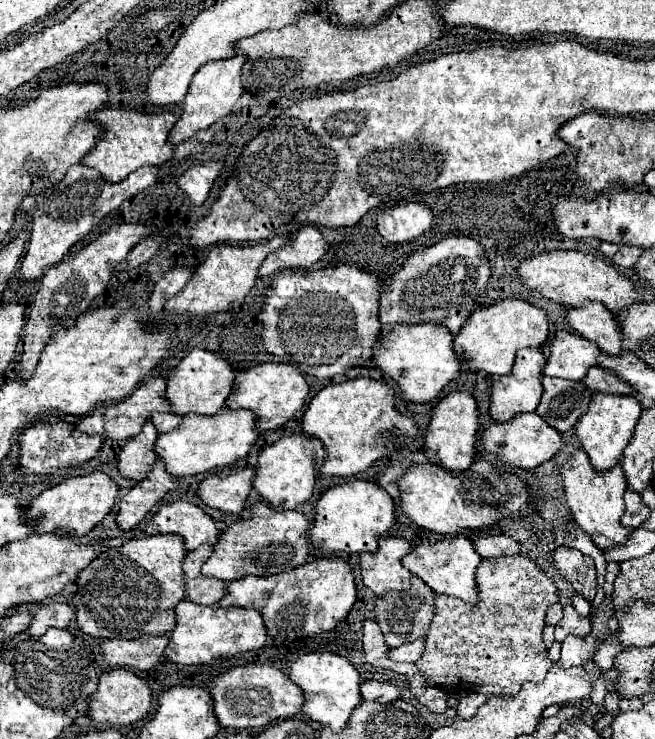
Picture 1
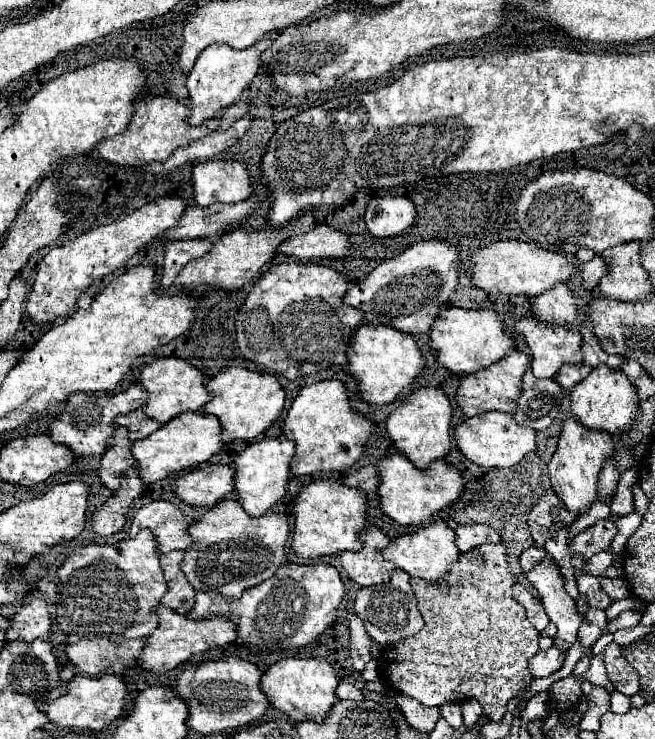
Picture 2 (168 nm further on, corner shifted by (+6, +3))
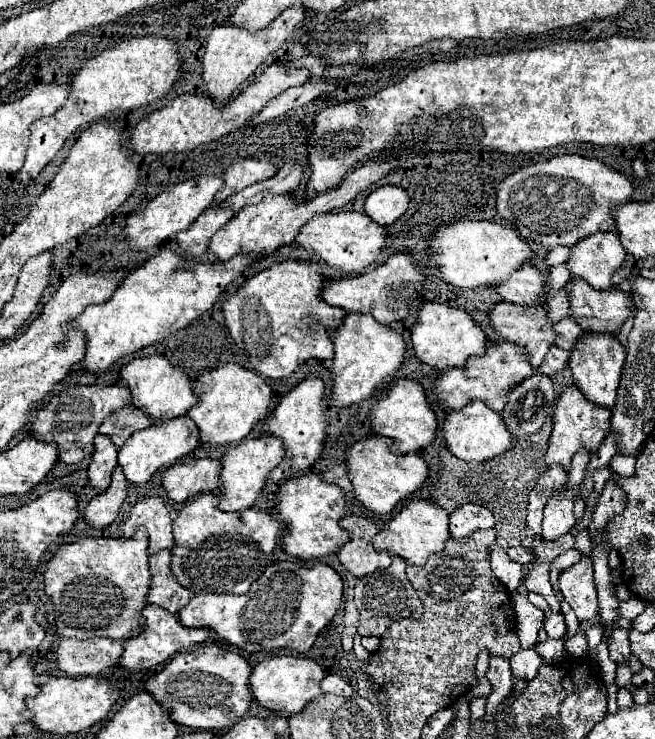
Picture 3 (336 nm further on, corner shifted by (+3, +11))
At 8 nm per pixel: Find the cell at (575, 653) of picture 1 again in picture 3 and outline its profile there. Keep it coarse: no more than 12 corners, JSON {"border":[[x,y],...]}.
{"border":[[535,646],[513,658],[513,678],[535,678],[543,664]]}

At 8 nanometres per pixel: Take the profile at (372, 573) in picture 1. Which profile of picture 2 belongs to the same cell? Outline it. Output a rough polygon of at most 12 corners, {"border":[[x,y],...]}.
{"border":[[376,526],[360,532],[362,550],[340,554],[350,580],[386,584],[396,568],[382,556],[390,540]]}

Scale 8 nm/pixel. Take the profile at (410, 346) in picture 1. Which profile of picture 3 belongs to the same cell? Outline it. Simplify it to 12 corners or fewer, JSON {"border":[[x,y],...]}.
{"border":[[347,314],[331,374],[335,406],[371,398],[405,360],[403,336]]}

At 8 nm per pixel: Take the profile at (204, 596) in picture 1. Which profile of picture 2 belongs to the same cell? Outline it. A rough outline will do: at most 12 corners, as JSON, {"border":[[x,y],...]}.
{"border":[[180,550],[160,554],[168,590],[160,604],[188,614],[196,590],[178,568]]}

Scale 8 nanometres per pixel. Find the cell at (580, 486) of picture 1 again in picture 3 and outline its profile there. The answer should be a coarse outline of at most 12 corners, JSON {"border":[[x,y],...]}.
{"border":[[561,392],[547,466],[571,468],[577,450],[597,452],[611,412]]}

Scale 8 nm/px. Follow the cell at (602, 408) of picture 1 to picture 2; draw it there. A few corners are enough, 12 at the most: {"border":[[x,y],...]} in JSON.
{"border":[[596,366],[570,392],[592,430],[620,432],[636,412],[622,370]]}

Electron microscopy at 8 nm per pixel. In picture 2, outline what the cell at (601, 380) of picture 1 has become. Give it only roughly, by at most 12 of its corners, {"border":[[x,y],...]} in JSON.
{"border":[[564,364],[554,376],[562,388],[572,390],[592,368]]}

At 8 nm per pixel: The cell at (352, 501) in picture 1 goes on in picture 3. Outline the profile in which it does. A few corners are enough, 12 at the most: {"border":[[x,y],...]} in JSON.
{"border":[[303,474],[279,488],[283,550],[303,560],[339,552],[345,492]]}

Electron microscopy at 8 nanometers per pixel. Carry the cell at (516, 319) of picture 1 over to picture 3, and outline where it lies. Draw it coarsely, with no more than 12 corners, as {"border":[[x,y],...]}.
{"border":[[427,302],[411,328],[437,370],[483,356],[489,340],[465,310]]}

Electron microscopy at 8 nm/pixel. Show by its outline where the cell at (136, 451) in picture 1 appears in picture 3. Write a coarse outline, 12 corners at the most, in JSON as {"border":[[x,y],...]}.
{"border":[[95,436],[89,482],[103,492],[117,468],[117,446]]}

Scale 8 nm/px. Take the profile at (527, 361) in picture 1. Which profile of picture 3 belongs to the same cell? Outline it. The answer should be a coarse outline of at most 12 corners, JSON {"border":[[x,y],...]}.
{"border":[[509,342],[443,372],[435,394],[451,410],[481,400],[501,412],[529,374]]}

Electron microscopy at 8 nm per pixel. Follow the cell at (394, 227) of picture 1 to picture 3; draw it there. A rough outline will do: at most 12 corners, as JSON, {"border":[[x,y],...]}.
{"border":[[381,186],[365,200],[365,214],[391,226],[409,208],[399,186]]}

